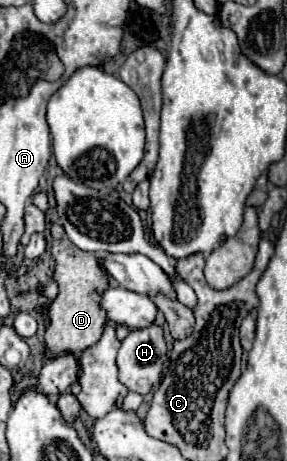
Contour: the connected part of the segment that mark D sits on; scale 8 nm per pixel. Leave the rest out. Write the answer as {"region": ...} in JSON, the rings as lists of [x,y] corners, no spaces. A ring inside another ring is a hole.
{"region":[[[61,224],[51,226],[53,236],[53,258],[55,258],[55,282],[59,284],[59,296],[53,300],[49,308],[51,326],[45,332],[47,348],[53,354],[63,352],[81,352],[93,346],[107,324],[107,312],[101,308],[101,294],[111,286],[111,276],[103,270],[101,260],[93,252],[79,250],[65,234]]]}

